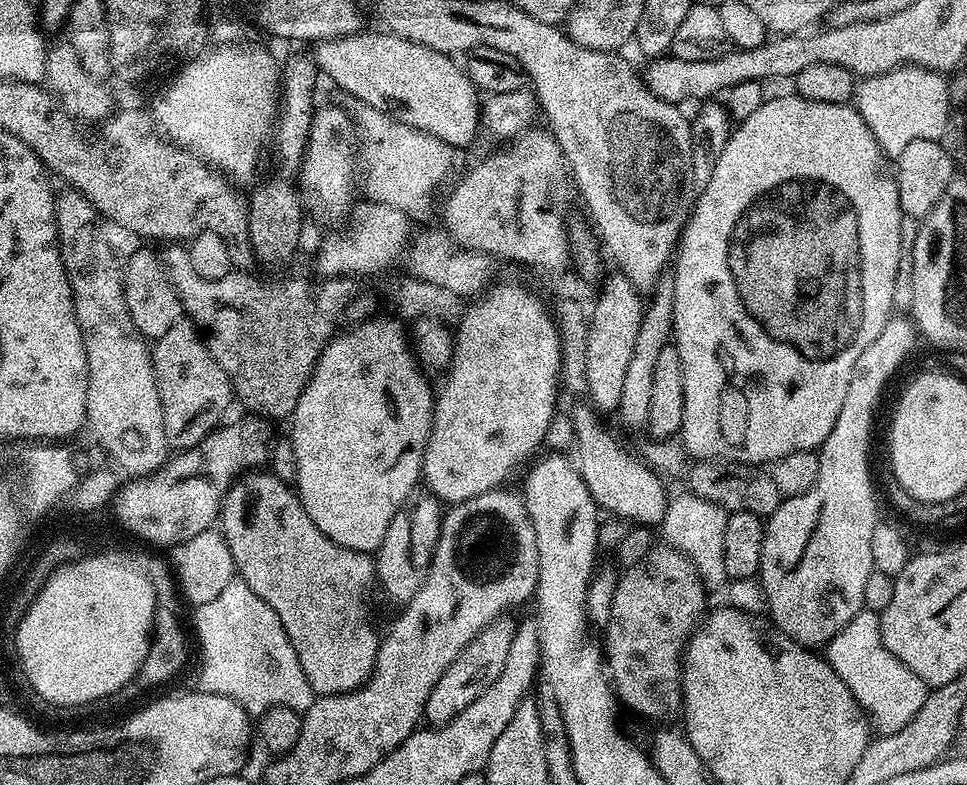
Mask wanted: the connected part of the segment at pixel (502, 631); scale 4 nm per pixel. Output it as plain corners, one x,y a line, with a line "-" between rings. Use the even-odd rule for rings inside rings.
490,623
481,630
445,670
442,678
438,678
434,690
430,690
428,701
424,703
423,719
429,720
429,725
449,724
462,710
466,710
466,706
470,706
470,702
474,702
474,698
481,696
498,678
502,667
505,666
506,655
509,653
515,634
513,623
500,623

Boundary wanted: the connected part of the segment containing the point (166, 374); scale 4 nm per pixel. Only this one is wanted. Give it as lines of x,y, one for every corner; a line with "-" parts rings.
188,318
174,322
166,334
154,341
150,351
169,449
188,450
184,448
195,449
203,445
223,421
220,419
223,418
224,411
234,404
232,383
226,370
218,366
210,354
201,329

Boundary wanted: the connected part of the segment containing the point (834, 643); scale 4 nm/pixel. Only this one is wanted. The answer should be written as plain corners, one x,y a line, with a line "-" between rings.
861,610
826,646
826,659
832,669
846,682
850,694
860,705
860,711
877,728
881,737
893,736
905,728
922,710
929,694
929,685
914,674
882,642
880,618
877,613

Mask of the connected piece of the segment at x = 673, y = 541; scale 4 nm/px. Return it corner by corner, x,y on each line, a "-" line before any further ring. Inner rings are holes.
686,492
676,500
671,499
667,503
660,522
660,528
662,528
665,538
663,541
688,558
700,582
710,590
727,581
722,559
723,535
726,532
727,521
727,509
697,496
695,493

